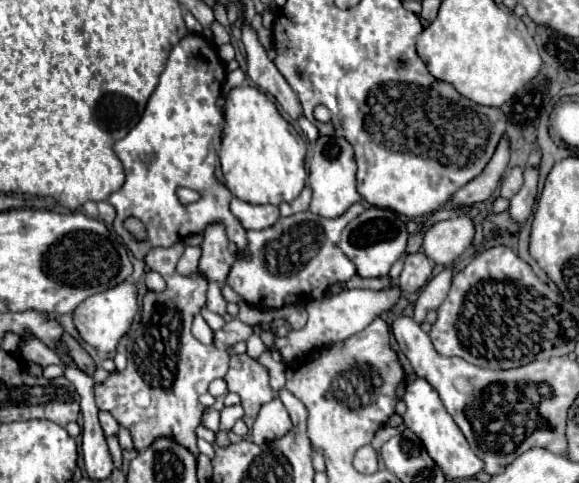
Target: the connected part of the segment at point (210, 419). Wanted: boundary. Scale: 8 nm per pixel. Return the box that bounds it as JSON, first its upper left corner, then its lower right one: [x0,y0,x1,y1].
[202,408,220,432]

